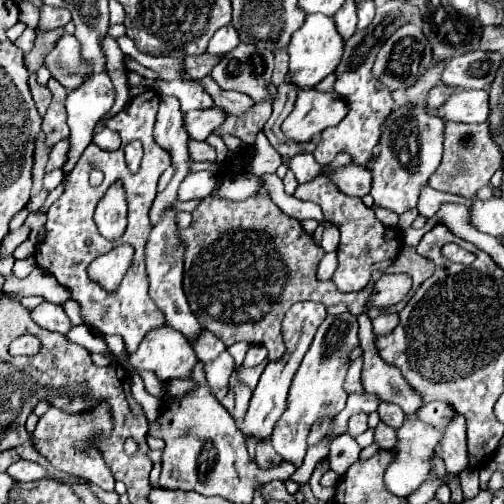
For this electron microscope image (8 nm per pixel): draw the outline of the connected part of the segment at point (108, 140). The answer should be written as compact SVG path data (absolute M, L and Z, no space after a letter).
M104 128L100 134L96 134L94 144L102 150L118 150L120 148L120 136L108 128Z

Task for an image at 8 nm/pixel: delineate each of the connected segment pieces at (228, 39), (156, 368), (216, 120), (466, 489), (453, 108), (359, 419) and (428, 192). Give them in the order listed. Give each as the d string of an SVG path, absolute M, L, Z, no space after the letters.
M232 24L216 30L216 34L212 36L210 44L208 44L208 52L210 54L228 54L232 48L236 48L240 44L238 32Z
M160 326L144 336L128 360L136 370L152 370L158 378L172 380L188 376L192 364L196 364L196 354L182 332Z
M218 106L204 108L204 110L192 110L184 114L188 134L194 140L206 140L218 126L224 124L224 120L226 120L226 112Z
M466 469L459 474L459 480L465 500L473 498L480 491L479 471Z
M456 90L440 108L440 118L456 122L486 122L490 116L488 90Z
M354 414L352 420L348 420L348 434L357 437L358 434L368 430L368 414Z
M424 186L424 188L420 190L420 198L418 198L418 206L416 206L416 208L418 208L418 212L420 212L422 216L432 218L432 216L438 212L438 208L440 208L442 204L448 202L463 204L468 209L470 209L472 205L471 199L444 192L438 192L438 190L430 188L430 186Z

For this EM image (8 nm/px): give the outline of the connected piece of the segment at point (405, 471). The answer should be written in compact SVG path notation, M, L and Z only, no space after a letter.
M406 416L402 428L398 428L398 444L396 444L396 458L392 460L392 464L388 466L386 470L386 476L384 476L384 484L386 488L396 494L396 496L410 496L422 482L430 480L432 476L432 464L430 464L430 458L434 454L434 448L440 440L440 430L434 430L434 428L428 428L424 424L420 424L414 416Z

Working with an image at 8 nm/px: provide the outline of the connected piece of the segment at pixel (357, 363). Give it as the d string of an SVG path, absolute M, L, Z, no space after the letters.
M359 357L354 361L351 361L344 383L344 389L348 394L364 392L364 388L361 383L361 370L363 366L362 360L363 357Z

